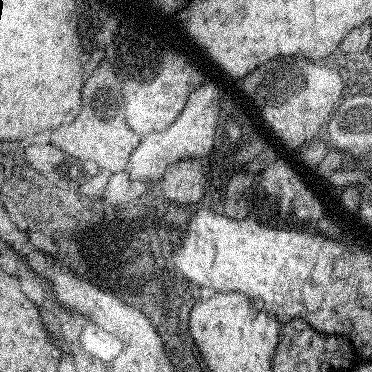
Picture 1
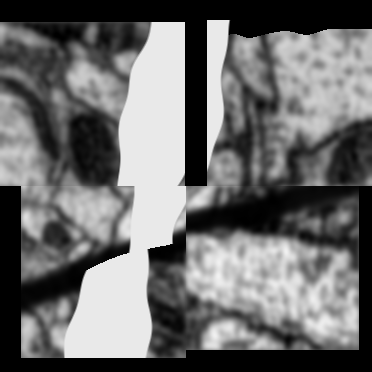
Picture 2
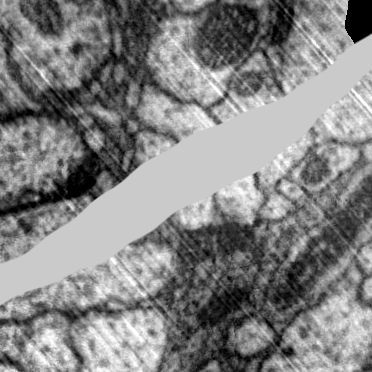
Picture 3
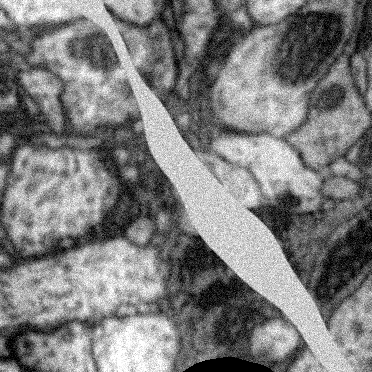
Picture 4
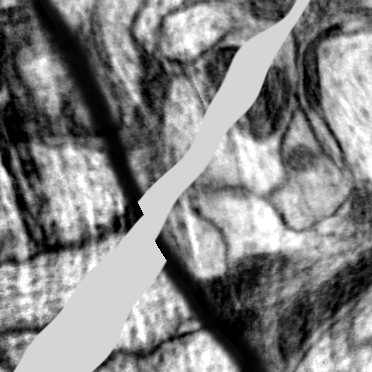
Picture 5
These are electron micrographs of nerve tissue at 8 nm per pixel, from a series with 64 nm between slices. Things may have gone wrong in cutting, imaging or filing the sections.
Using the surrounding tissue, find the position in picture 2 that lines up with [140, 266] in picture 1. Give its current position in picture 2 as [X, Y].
[164, 289]

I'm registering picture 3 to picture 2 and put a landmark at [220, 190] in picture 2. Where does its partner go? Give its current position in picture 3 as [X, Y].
[133, 88]

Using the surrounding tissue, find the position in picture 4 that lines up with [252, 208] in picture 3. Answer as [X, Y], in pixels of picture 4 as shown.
[302, 189]

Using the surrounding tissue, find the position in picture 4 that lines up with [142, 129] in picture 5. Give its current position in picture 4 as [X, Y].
[190, 94]

